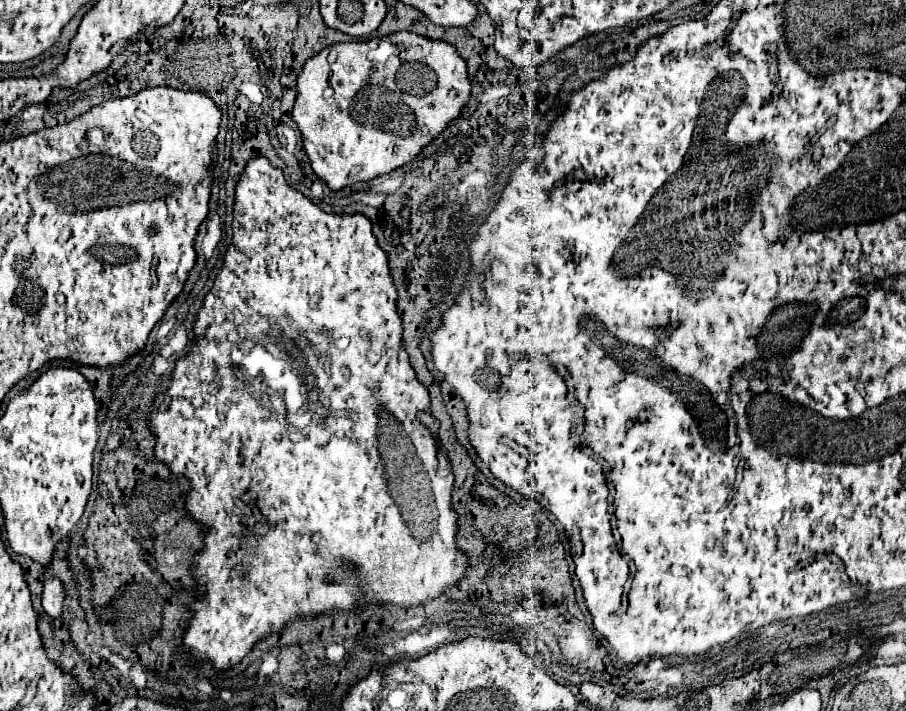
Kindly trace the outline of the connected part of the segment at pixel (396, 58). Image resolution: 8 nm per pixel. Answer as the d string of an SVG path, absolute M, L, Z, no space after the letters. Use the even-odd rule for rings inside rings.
M396 32L396 34L390 34L386 38L341 42L324 48L320 54L316 54L314 58L310 58L304 64L300 76L296 78L296 90L298 90L298 94L296 94L296 102L294 102L294 110L292 110L292 120L296 122L296 126L298 126L300 134L302 134L302 150L306 152L314 174L320 180L324 180L330 190L340 190L340 188L350 186L354 182L372 180L376 176L388 174L388 172L404 166L408 160L412 160L432 138L436 138L446 128L446 124L452 118L456 118L460 114L462 106L466 104L466 100L470 96L470 80L468 80L468 74L466 74L466 62L456 54L454 46L450 46L450 44L446 44L442 40L430 40L430 38L418 36L414 32Z

